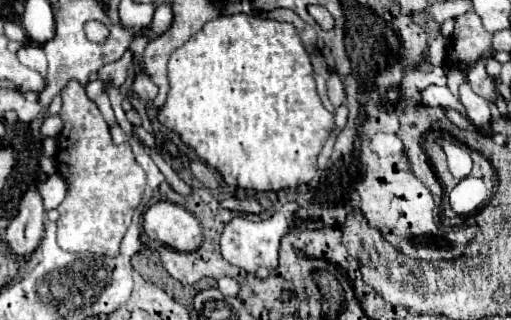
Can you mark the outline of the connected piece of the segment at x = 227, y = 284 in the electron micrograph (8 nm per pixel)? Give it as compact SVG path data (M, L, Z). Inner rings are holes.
M225 276L219 280L219 290L223 296L237 296L239 294L239 282L235 278Z

